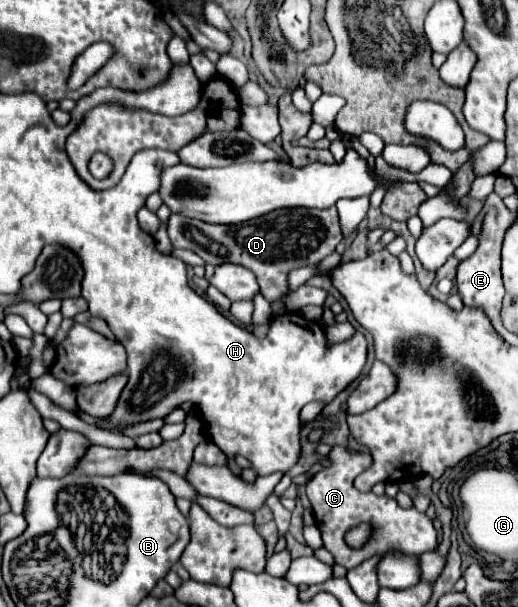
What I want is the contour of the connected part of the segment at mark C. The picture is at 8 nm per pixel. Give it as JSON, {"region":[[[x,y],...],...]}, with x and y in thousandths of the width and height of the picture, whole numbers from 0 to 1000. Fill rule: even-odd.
{"region":[[[647,733],[635,756],[639,756],[639,766],[620,773],[593,796],[593,819],[597,819],[604,845],[608,845],[608,862],[620,871],[627,904],[643,911],[647,928],[654,928],[670,937],[681,937],[697,924],[712,921],[716,914],[751,908],[751,904],[770,904],[778,911],[820,911],[820,908],[844,904],[844,898],[847,898],[844,875],[836,868],[836,858],[820,845],[809,845],[805,839],[778,839],[755,819],[728,819],[724,812],[697,812],[681,802],[685,786],[716,766],[712,746],[689,746],[670,736]],[[697,862],[716,865],[716,881],[712,881],[712,891],[705,895],[705,901],[681,904],[670,898],[666,878],[681,868],[693,868]]]}

